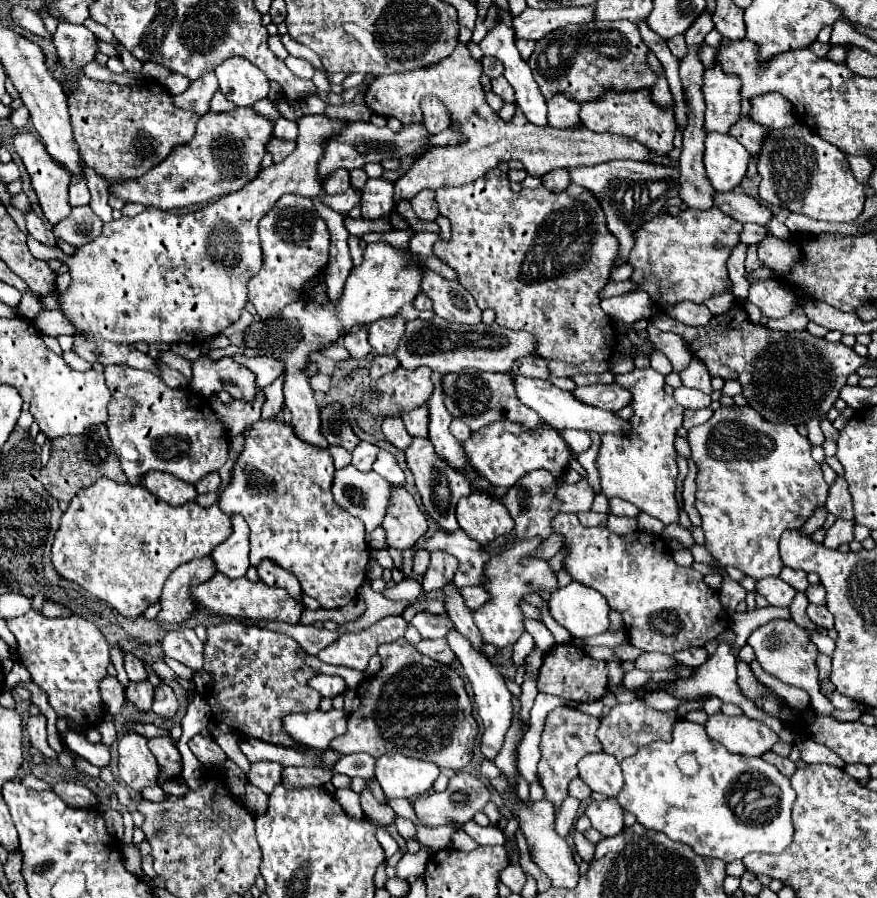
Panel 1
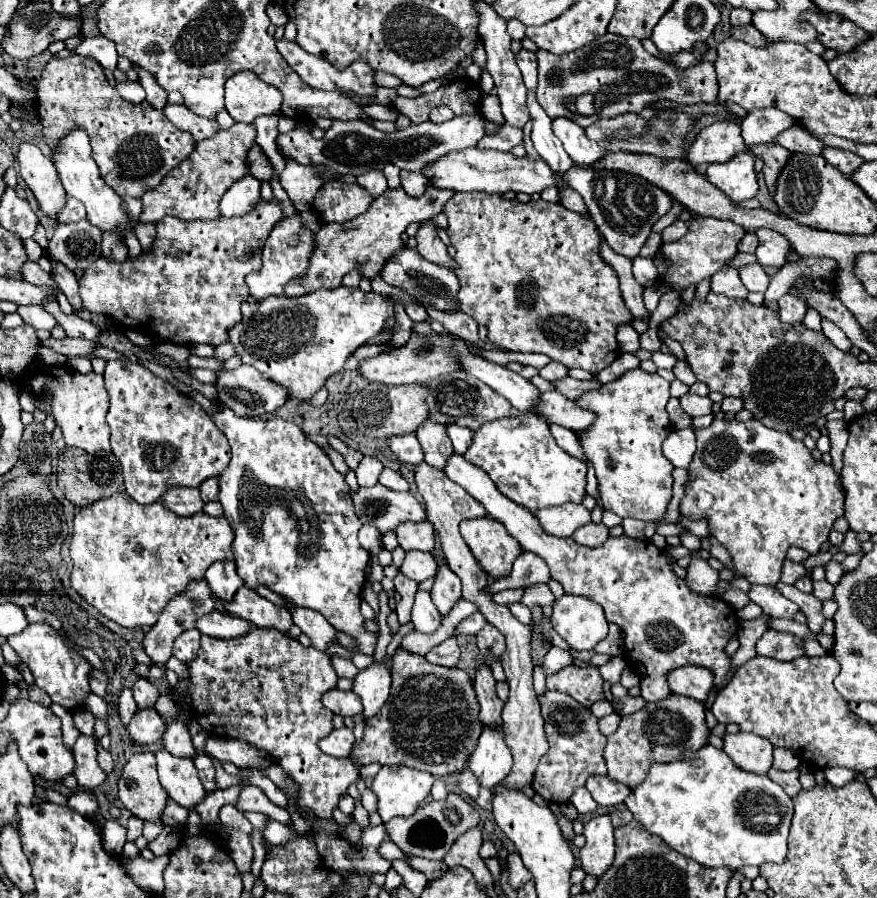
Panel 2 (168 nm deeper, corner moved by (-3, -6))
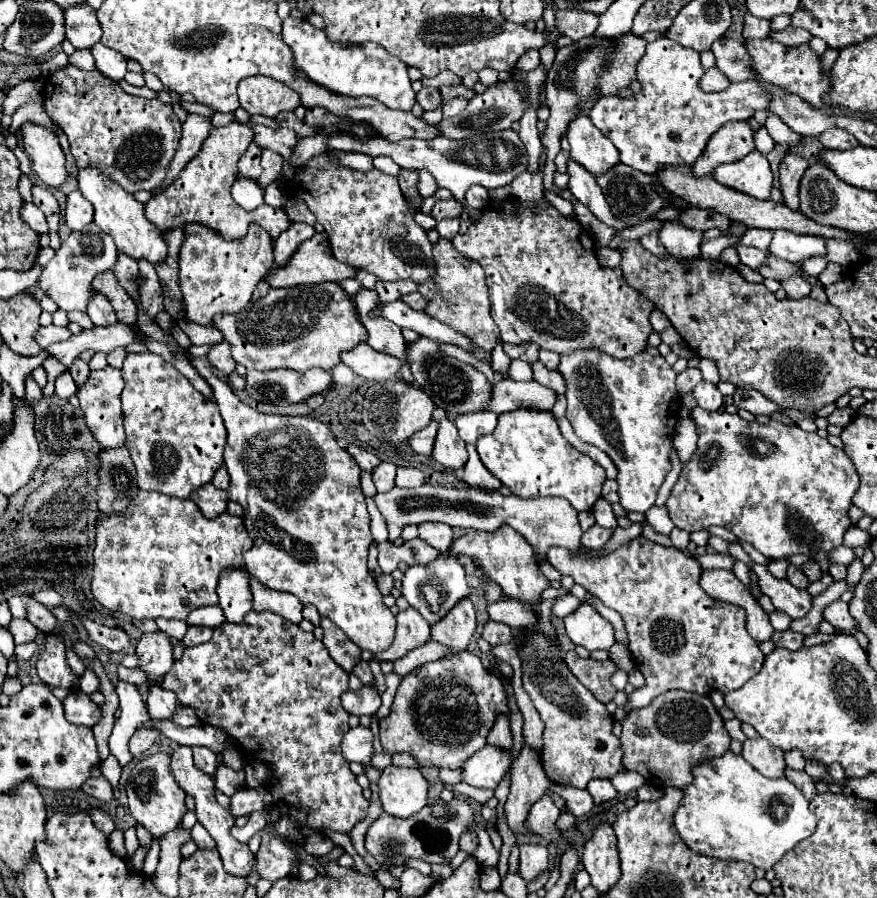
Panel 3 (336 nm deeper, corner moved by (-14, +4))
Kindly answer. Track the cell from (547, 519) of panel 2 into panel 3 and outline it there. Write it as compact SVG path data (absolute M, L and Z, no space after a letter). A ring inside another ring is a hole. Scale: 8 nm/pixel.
M421 485L419 489L401 489L393 487L387 493L375 495L375 505L387 521L389 539L395 541L401 537L405 525L419 525L425 521L439 521L451 527L465 527L465 529L479 529L479 531L495 531L497 527L511 525L519 531L541 555L547 555L551 545L561 545L567 549L579 547L581 539L581 525L577 521L575 509L563 497L537 497L537 499L521 499L515 495L503 497L499 493L483 493L479 489L463 489L463 487L433 487Z

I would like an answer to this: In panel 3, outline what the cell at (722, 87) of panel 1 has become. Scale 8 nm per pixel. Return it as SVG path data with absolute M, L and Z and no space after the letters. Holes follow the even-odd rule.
M735 121L723 125L711 141L707 141L705 151L697 157L693 165L693 175L703 177L713 173L713 169L721 163L737 161L739 157L745 157L755 149L753 143L753 129L745 121Z

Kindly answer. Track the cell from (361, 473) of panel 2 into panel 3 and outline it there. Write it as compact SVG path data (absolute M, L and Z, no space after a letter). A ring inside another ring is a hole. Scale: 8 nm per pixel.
M385 461L373 469L373 483L379 493L391 491L395 487L395 469L397 467L393 463L385 463Z

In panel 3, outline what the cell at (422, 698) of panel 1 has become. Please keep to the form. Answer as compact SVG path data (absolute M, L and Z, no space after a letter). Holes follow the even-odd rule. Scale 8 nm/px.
M463 651L455 657L443 657L425 663L401 679L391 713L379 721L379 739L383 745L383 753L409 753L421 767L457 769L477 749L487 745L487 733L493 727L497 713L509 713L501 681L483 667L477 655Z

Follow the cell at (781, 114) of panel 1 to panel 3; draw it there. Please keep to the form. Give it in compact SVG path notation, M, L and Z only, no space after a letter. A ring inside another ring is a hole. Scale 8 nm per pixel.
M763 125L759 131L755 131L755 149L757 149L759 153L767 155L773 147L775 147L775 143L773 143L773 139L769 139L769 133L767 133L767 129L765 129L765 125Z

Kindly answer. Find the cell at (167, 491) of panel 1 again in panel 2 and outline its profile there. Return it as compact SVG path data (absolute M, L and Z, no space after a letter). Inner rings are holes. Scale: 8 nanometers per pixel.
M176 487L176 491L168 491L168 495L164 495L162 503L180 517L192 517L192 515L200 513L204 507L204 501L200 499L200 491L192 489L192 487L190 489Z

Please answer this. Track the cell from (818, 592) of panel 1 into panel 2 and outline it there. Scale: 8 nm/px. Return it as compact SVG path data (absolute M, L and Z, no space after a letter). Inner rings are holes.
M816 581L812 593L814 593L818 599L826 601L826 599L832 599L832 597L834 597L834 587L832 587L828 581Z

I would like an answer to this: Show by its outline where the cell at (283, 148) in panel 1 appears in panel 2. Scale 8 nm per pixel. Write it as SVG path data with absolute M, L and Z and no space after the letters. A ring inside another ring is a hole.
M254 145L248 151L248 175L260 179L260 181L268 181L272 177L272 165L268 161L268 157L264 155L264 151L260 149L260 145Z

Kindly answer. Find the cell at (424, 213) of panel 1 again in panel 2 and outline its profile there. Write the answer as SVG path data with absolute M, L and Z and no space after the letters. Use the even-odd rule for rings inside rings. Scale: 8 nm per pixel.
M424 221L422 229L416 233L416 241L418 241L418 251L424 259L444 265L448 269L456 269L456 261L448 255L446 245L438 239L436 235L436 225L432 221Z

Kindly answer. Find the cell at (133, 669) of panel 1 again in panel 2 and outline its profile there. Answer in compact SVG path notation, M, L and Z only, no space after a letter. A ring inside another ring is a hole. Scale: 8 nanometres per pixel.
M140 677L138 681L136 681L136 685L132 687L132 691L134 691L134 699L136 699L136 705L140 707L140 709L150 709L150 707L154 707L154 703L156 703L156 699L158 699L158 689L156 689L156 685L152 685L150 681L146 681L144 677Z

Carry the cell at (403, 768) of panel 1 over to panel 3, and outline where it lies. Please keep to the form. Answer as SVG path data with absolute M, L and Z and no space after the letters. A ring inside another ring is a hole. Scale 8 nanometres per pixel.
M389 765L383 769L379 779L379 797L383 803L385 813L395 817L411 817L417 811L421 811L427 805L427 793L429 793L429 781L421 773L419 767L395 767Z

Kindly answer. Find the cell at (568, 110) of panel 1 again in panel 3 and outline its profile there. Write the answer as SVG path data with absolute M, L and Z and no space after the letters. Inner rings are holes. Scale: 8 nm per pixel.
M577 117L571 121L565 135L571 145L571 157L581 163L593 177L619 163L619 153L613 141L595 129L589 117Z

